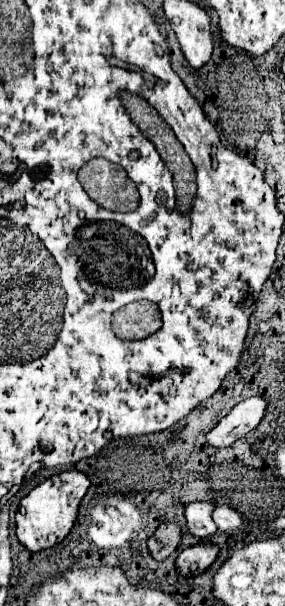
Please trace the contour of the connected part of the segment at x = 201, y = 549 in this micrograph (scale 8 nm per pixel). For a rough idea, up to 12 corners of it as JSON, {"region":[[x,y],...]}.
{"region":[[212,542],[194,544],[178,554],[180,574],[202,574],[218,556]]}

